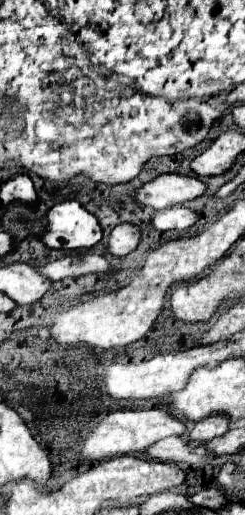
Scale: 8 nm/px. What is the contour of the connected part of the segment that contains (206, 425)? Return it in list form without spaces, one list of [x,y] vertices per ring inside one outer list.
[[[209,416],[205,420],[199,420],[193,426],[189,438],[195,440],[195,442],[203,442],[203,440],[209,440],[209,438],[225,434],[227,428],[229,428],[229,420],[227,418],[223,418],[223,416]]]

